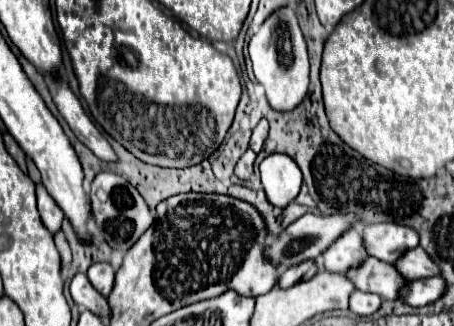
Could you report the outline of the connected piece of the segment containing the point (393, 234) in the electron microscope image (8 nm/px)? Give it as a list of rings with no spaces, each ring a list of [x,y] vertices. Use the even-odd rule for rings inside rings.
[[[395,223],[365,225],[363,239],[369,255],[385,263],[395,263],[405,251],[419,247],[419,233],[411,227]]]

